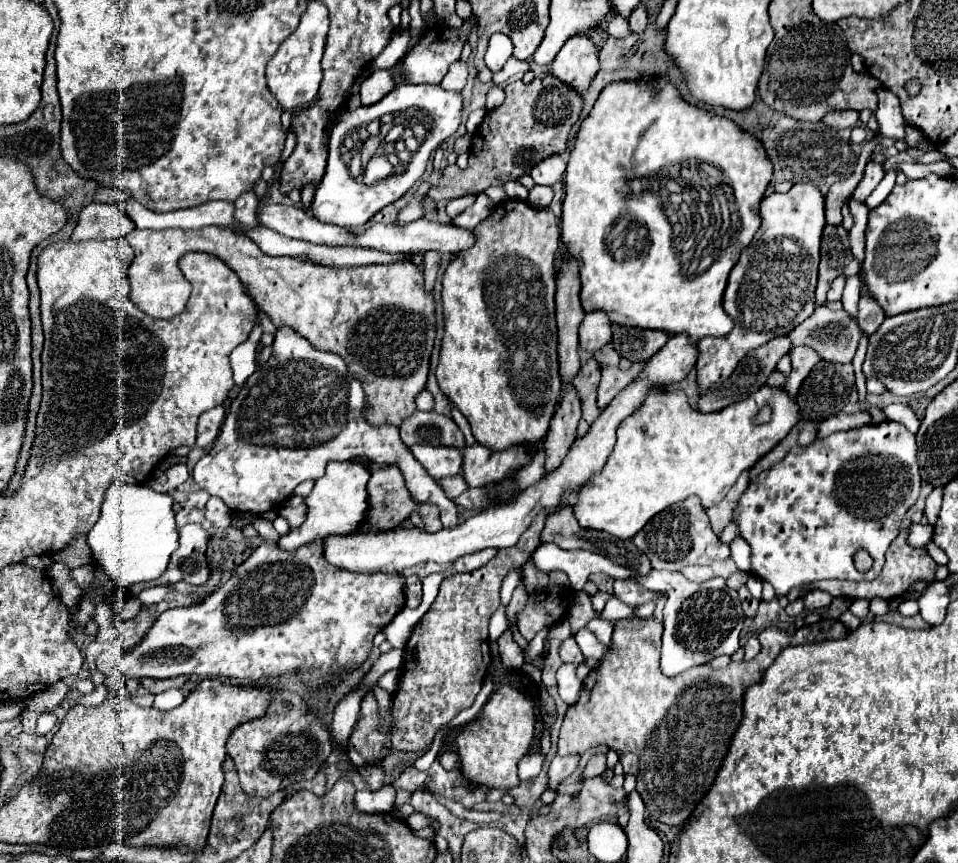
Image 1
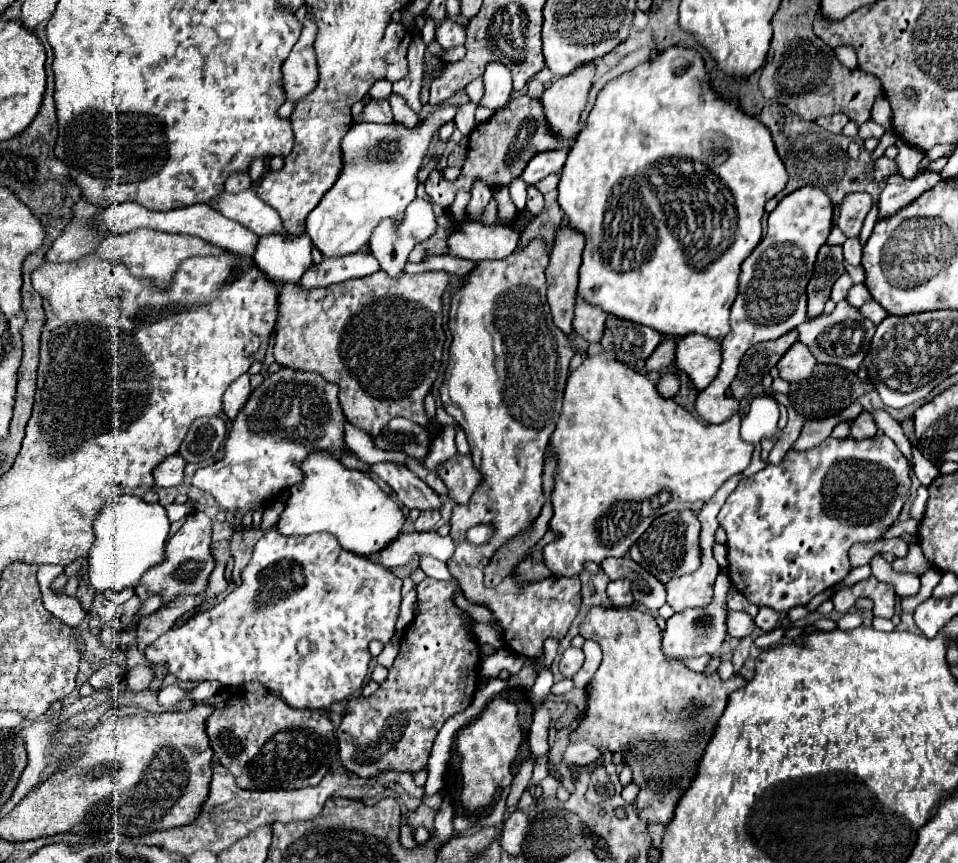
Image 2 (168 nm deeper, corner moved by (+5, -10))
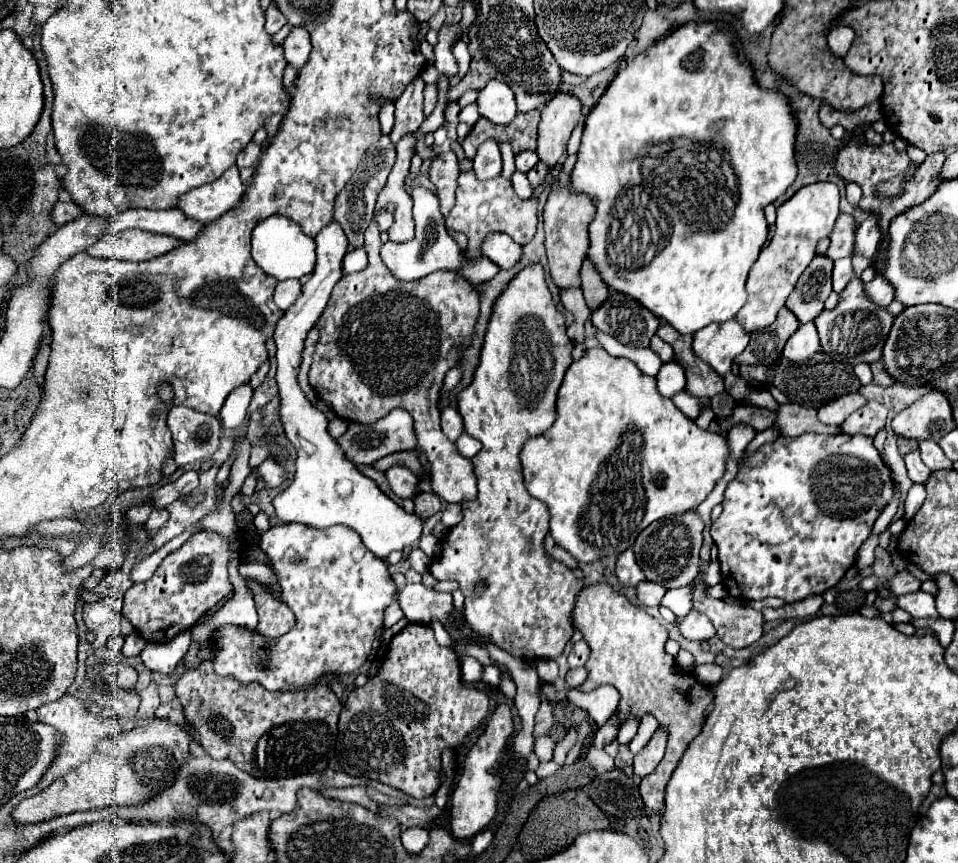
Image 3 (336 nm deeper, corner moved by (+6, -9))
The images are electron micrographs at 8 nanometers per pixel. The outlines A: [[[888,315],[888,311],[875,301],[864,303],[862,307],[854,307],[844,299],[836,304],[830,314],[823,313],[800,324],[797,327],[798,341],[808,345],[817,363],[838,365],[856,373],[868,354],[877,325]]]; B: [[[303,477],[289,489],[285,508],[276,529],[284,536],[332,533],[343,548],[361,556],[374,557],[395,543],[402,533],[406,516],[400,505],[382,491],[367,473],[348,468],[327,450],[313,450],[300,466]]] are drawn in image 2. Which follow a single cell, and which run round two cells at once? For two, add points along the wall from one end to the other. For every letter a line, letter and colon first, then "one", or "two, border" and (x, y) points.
A: two, border (859, 307), (859, 311), (876, 325)
B: one

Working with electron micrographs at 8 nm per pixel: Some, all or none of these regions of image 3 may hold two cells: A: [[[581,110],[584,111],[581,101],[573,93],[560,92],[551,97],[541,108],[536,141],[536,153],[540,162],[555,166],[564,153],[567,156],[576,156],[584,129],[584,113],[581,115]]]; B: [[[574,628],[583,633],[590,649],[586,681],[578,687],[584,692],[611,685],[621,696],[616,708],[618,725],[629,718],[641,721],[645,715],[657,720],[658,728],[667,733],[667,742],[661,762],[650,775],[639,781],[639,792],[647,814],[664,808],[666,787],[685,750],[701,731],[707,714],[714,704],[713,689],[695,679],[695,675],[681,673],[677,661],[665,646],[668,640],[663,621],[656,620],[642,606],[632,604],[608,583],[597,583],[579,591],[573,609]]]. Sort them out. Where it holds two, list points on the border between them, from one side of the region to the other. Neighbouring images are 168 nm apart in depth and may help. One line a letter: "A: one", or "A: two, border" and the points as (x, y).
A: two, border (582, 120), (572, 130), (564, 152)
B: one

